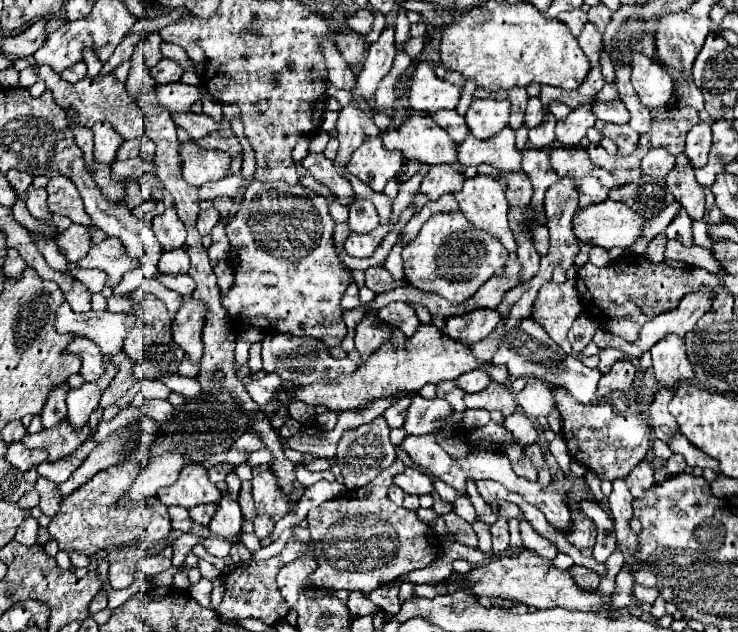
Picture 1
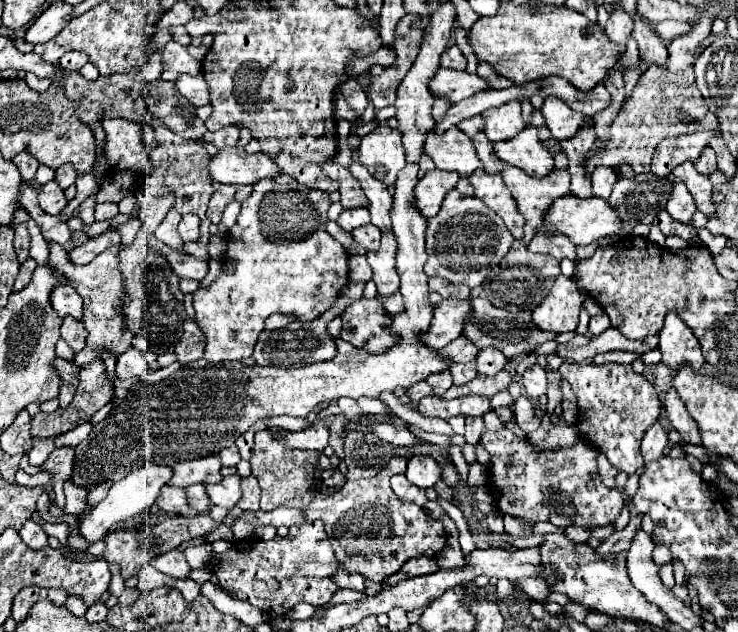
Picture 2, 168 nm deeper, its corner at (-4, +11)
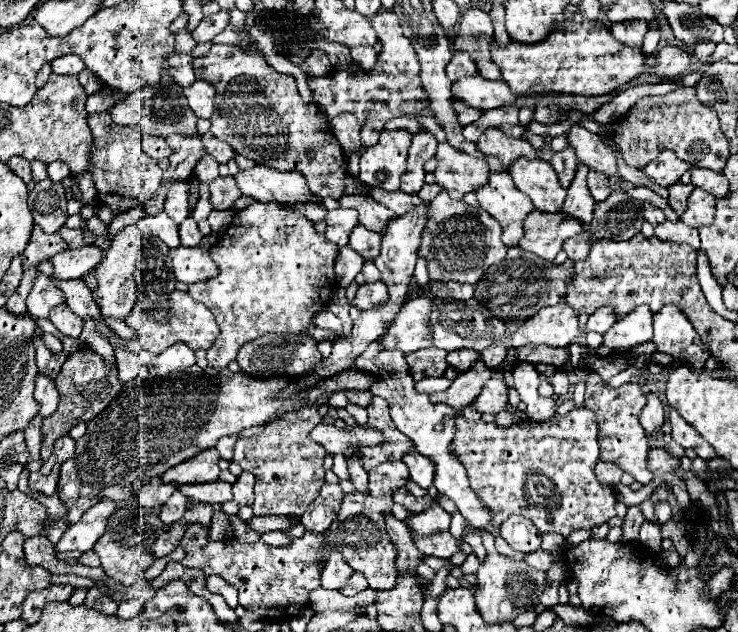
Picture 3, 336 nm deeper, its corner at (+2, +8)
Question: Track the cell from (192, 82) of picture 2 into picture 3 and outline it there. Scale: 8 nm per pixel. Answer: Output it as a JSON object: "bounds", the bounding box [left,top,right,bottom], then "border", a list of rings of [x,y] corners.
{"bounds":[183,79,215,119],"border":[[[199,79],[191,87],[185,87],[183,93],[185,93],[187,101],[189,101],[189,107],[195,111],[197,117],[209,119],[215,113],[215,105],[213,105],[215,87],[211,83]]]}

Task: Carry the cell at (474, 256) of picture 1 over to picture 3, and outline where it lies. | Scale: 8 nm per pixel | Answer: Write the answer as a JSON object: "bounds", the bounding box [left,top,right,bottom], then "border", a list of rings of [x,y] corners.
{"bounds":[419,191,507,283],"border":[[[441,191],[429,203],[427,227],[423,231],[419,253],[427,259],[429,277],[433,281],[477,283],[485,269],[505,259],[507,247],[501,241],[501,227],[481,207],[471,207],[465,201],[453,201]]]}

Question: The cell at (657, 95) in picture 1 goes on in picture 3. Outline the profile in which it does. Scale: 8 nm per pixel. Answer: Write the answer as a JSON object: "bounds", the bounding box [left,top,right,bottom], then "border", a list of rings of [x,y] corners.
{"bounds":[611,19,649,47],"border":[[[631,19],[629,23],[611,23],[613,37],[631,47],[641,47],[647,31],[649,31],[649,25],[641,19]]]}

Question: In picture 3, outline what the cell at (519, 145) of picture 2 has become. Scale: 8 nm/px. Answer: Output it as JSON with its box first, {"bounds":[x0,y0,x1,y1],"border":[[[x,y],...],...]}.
{"bounds":[509,159,567,213],"border":[[[517,159],[509,169],[519,191],[531,197],[537,211],[557,213],[563,209],[567,189],[559,185],[555,169],[541,159]]]}

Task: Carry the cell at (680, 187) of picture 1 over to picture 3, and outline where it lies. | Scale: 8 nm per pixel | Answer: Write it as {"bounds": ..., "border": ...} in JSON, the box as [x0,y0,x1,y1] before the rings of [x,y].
{"bounds":[681,189,715,229],"border":[[[695,189],[693,195],[689,197],[687,211],[681,215],[681,221],[689,227],[701,229],[713,221],[713,211],[715,211],[715,197],[703,189]]]}

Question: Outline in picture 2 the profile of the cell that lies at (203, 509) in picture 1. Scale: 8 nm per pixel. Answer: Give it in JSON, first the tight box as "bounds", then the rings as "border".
{"bounds":[187,484,211,512],"border":[[[197,484],[197,486],[191,486],[187,488],[187,498],[189,498],[189,504],[199,512],[209,512],[211,508],[211,500],[207,500],[207,492],[205,492],[205,486]]]}

